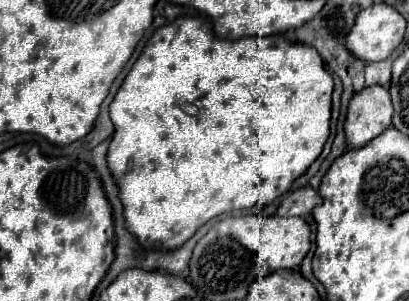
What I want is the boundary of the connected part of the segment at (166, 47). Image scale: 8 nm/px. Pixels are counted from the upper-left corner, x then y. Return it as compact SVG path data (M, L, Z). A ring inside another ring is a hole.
M178 17L172 23L160 27L146 43L144 53L132 65L130 73L126 75L122 87L118 89L110 105L110 119L116 129L108 149L108 167L120 187L128 231L138 237L144 249L170 251L186 243L212 217L218 217L222 213L236 211L236 209L248 209L258 203L272 203L276 197L284 195L290 189L290 185L322 153L322 147L328 139L332 91L334 91L334 79L326 71L326 65L320 53L316 53L316 49L310 49L304 43L288 41L282 35L242 37L240 41L222 41L214 35L212 21L206 17Z

